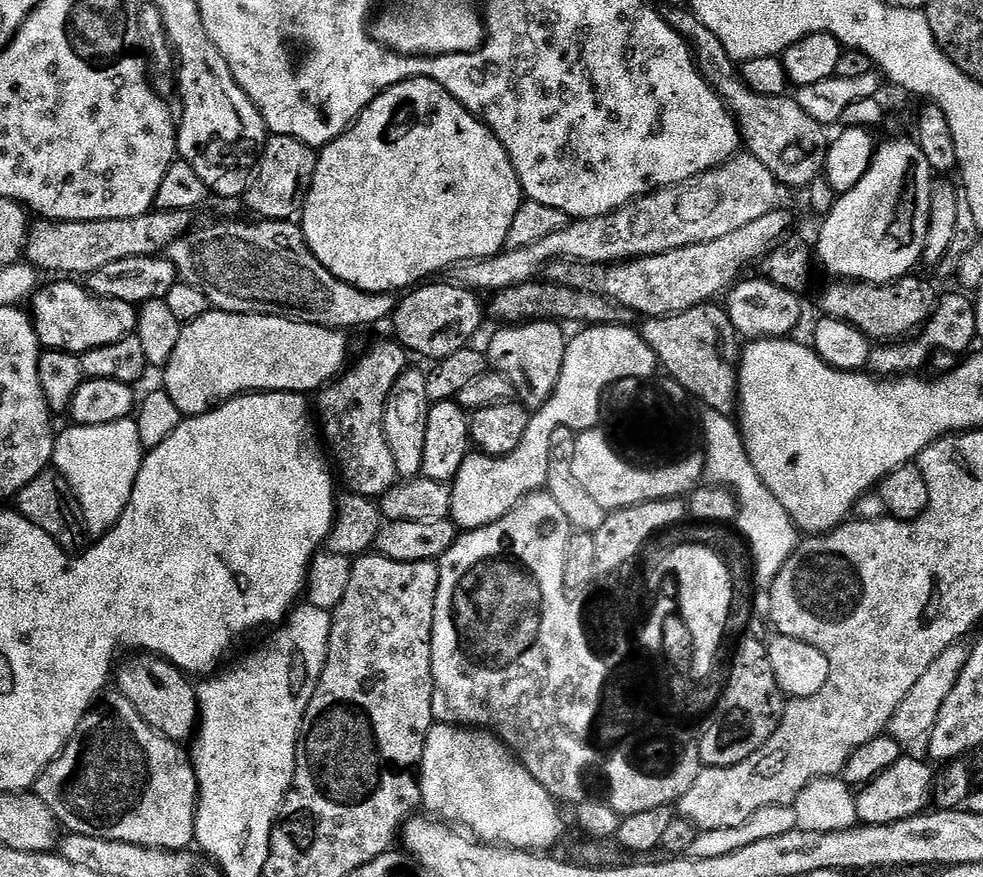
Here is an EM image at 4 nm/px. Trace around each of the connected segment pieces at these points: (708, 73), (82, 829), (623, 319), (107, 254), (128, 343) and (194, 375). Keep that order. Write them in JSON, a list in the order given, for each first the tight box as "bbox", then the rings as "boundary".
[{"bbox":[666,7,830,189],"boundary":[[[687,7],[670,9],[666,12],[666,19],[668,25],[688,41],[701,78],[716,91],[716,97],[735,119],[743,147],[756,156],[781,185],[807,189],[824,170],[830,143],[829,137],[824,137],[825,125],[814,122],[814,118],[810,118],[791,95],[766,98],[762,94],[754,94],[740,77],[737,61],[728,56],[722,42],[718,42],[718,36],[706,30],[706,26],[702,26],[700,19]]]},{"bbox":[34,694,196,852],"boundary":[[[113,694],[104,705],[101,703],[95,710],[89,711],[78,730],[69,738],[67,746],[60,751],[56,761],[51,764],[40,777],[36,779],[34,794],[46,802],[56,819],[56,823],[74,834],[86,834],[90,838],[106,838],[114,842],[130,842],[134,846],[147,848],[161,848],[171,852],[183,852],[193,847],[196,838],[196,771],[192,769],[192,761],[187,755],[180,753],[181,745],[175,740],[167,740],[162,734],[154,731],[149,724],[138,714],[138,710],[131,708],[123,696]]]},{"bbox":[486,282,638,326],"boundary":[[[531,282],[527,284],[520,284],[520,285],[512,285],[509,288],[502,289],[500,291],[493,291],[491,293],[490,298],[492,301],[487,301],[486,304],[486,316],[489,321],[497,320],[497,325],[500,326],[515,326],[517,324],[522,324],[525,322],[535,322],[538,320],[550,320],[553,322],[565,322],[564,320],[577,320],[577,325],[580,326],[595,326],[598,324],[622,324],[625,326],[632,326],[637,323],[638,317],[634,310],[630,310],[629,308],[624,308],[621,304],[617,304],[608,299],[607,296],[599,296],[598,294],[594,294],[593,292],[575,292],[572,288],[567,288],[566,286],[562,286],[561,284],[553,284],[551,282],[543,282],[544,284],[540,284],[541,282]]]},{"bbox":[23,210,193,278],"boundary":[[[153,210],[138,218],[109,220],[40,218],[29,227],[23,255],[27,263],[33,264],[41,273],[56,272],[52,274],[71,274],[76,278],[86,278],[94,274],[94,270],[102,270],[102,266],[110,262],[122,262],[122,258],[142,258],[167,253],[170,245],[193,227],[192,218],[192,212],[182,210]]]},{"bbox":[40,334,146,414],"boundary":[[[133,334],[122,338],[122,342],[83,352],[81,356],[76,356],[73,352],[45,351],[40,357],[40,381],[48,408],[52,413],[60,414],[71,409],[74,394],[87,380],[136,382],[144,368],[146,369],[146,361],[142,354],[142,342]]]},{"bbox":[163,310,348,417],"boundary":[[[209,310],[199,316],[197,320],[191,320],[183,325],[178,338],[178,346],[174,346],[174,354],[170,354],[164,372],[163,391],[170,394],[170,398],[174,398],[174,406],[178,406],[181,417],[201,416],[206,414],[212,408],[217,408],[219,404],[223,404],[225,400],[231,400],[233,396],[242,396],[254,392],[294,392],[297,394],[319,393],[320,389],[331,384],[341,372],[344,371],[348,360],[348,340],[343,331],[334,328],[323,328],[322,326],[314,326],[313,324],[303,324],[302,322],[294,322],[286,318],[278,318],[277,316],[247,316],[246,314],[234,314],[233,312],[222,312],[219,310]]]}]

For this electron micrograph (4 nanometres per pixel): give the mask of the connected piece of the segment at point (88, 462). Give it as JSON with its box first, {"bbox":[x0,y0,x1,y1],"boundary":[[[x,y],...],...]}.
{"bbox":[52,418,145,537],"boundary":[[[132,418],[106,426],[68,426],[64,433],[56,436],[52,464],[72,487],[72,493],[80,503],[84,527],[91,535],[93,532],[93,537],[103,536],[122,518],[145,455],[138,438],[138,426]]]}

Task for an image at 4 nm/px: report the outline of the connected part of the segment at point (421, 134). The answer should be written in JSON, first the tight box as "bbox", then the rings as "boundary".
{"bbox":[298,78,521,294],"boundary":[[[410,78],[406,82],[395,84],[393,88],[387,88],[381,96],[370,101],[368,107],[352,121],[348,131],[319,149],[314,178],[308,197],[304,200],[298,223],[314,258],[318,258],[318,262],[322,262],[322,266],[326,266],[326,270],[330,270],[334,278],[363,292],[400,294],[435,277],[432,275],[443,268],[448,270],[453,266],[464,265],[468,261],[484,260],[505,251],[510,225],[513,224],[514,214],[518,214],[521,203],[520,179],[502,142],[498,142],[492,131],[474,114],[465,110],[446,89],[438,86],[438,82],[430,78]]]}

